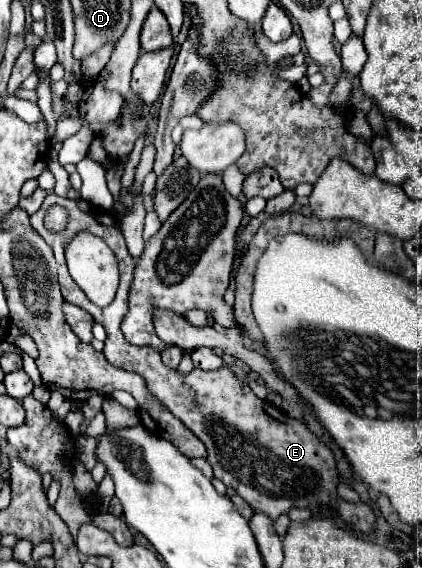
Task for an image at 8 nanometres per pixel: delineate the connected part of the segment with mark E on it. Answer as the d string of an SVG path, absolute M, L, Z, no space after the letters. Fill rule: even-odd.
M49 193L37 213L31 215L33 229L47 241L47 245L53 249L59 271L57 281L61 285L61 295L67 303L73 303L93 315L97 323L101 323L107 331L105 339L105 357L115 367L135 371L143 375L147 381L147 387L161 403L171 409L171 413L181 419L207 447L207 461L213 467L213 475L221 479L227 487L235 489L255 511L267 513L271 519L277 519L281 513L289 513L291 507L307 507L317 509L319 505L331 505L337 509L337 513L343 517L345 523L353 525L359 531L371 531L375 523L373 509L363 503L349 503L337 495L337 483L339 483L339 471L335 467L335 457L327 445L323 445L315 433L309 431L309 427L293 417L287 417L281 409L273 407L271 403L259 399L247 383L241 383L241 379L229 371L229 369L215 369L215 371L203 371L193 369L187 375L181 375L177 369L169 369L161 361L161 353L153 347L139 347L127 343L127 339L121 333L121 321L127 315L127 299L129 299L129 287L133 281L133 271L137 261L129 255L125 237L121 233L119 221L109 215L107 209L99 209L97 205L85 201L85 199L63 199L55 193ZM51 205L63 205L69 211L69 225L63 233L49 233L43 227L43 215L45 207ZM89 231L97 237L101 237L117 255L119 259L119 289L111 305L97 307L93 305L87 295L79 289L79 285L71 279L67 265L65 265L65 241L71 241L77 233Z

